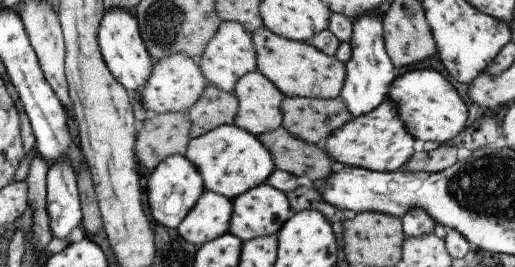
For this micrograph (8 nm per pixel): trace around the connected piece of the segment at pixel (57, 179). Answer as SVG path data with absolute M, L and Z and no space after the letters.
M59 158L46 171L46 210L52 237L68 244L67 235L82 221L76 188L76 173L67 160Z

